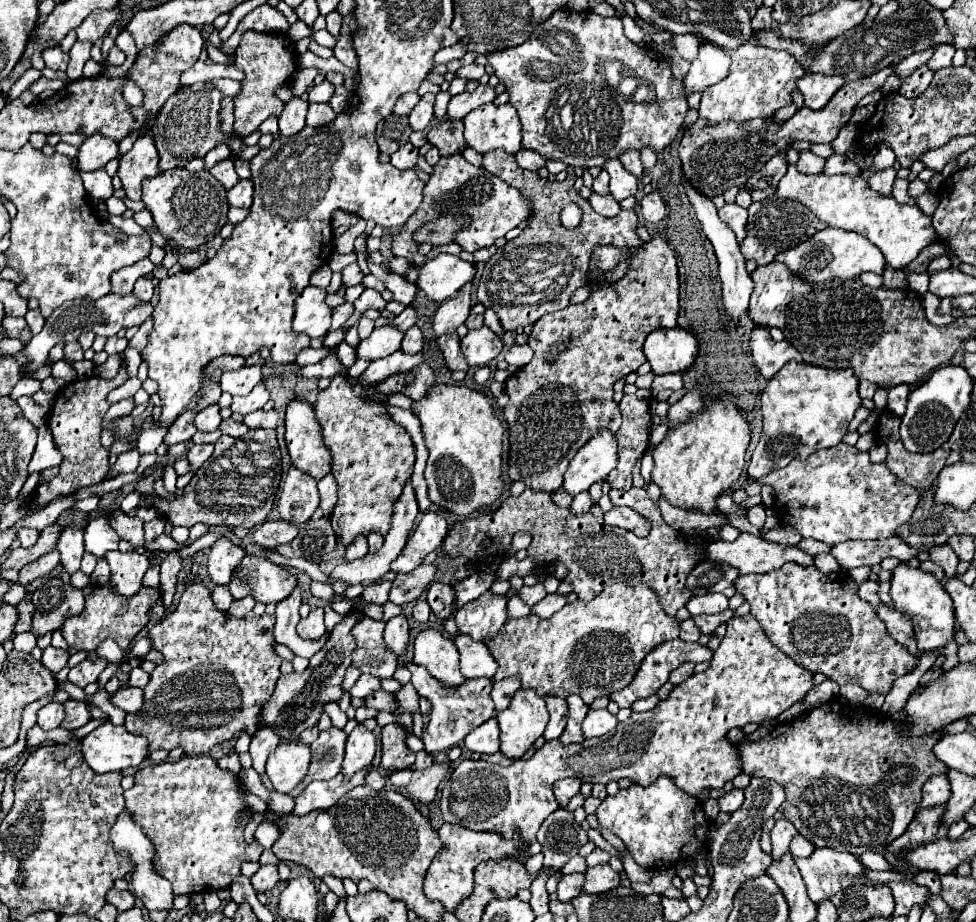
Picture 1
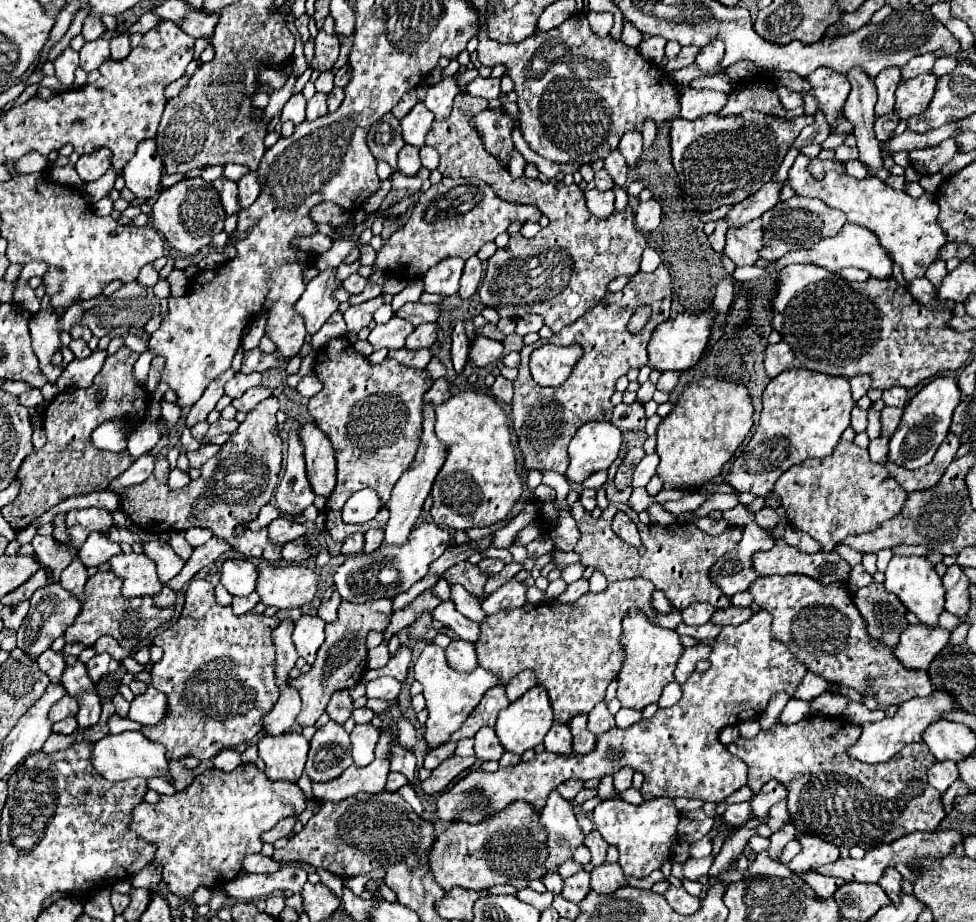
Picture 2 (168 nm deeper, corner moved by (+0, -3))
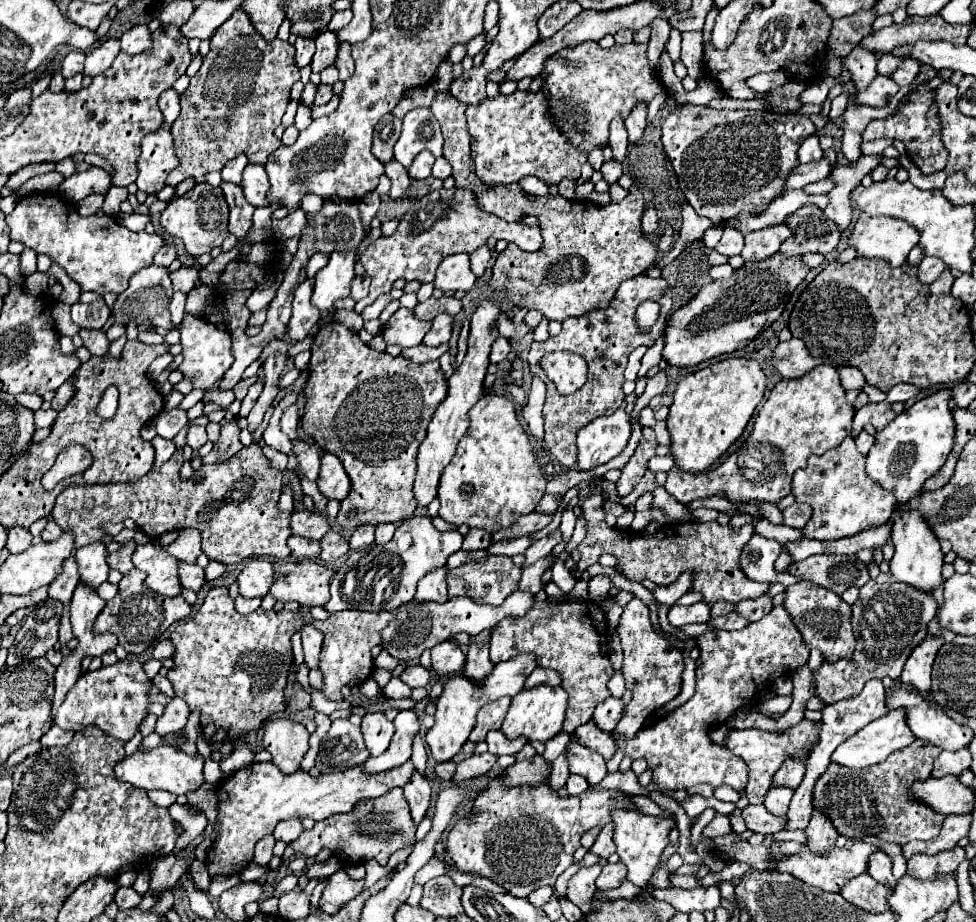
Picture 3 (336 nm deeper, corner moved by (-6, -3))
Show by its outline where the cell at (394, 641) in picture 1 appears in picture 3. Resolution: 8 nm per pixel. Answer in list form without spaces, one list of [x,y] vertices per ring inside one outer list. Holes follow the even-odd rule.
[[[412,665],[412,667],[406,667],[404,669],[404,673],[400,675],[400,679],[406,685],[410,685],[412,689],[414,687],[426,687],[428,681],[430,681],[430,673],[424,667],[420,667],[420,665]]]

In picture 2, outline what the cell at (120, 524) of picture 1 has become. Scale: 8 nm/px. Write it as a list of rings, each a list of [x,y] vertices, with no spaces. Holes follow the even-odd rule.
[[[144,541],[140,543],[144,547],[144,553],[156,561],[158,565],[158,579],[162,583],[168,583],[172,577],[176,577],[184,565],[184,559],[180,559],[170,545],[160,541]]]

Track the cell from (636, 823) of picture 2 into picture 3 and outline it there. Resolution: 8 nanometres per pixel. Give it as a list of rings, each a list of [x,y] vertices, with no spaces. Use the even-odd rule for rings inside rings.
[[[614,811],[612,813],[612,821],[616,825],[614,829],[614,841],[618,847],[618,855],[620,861],[628,867],[628,875],[626,879],[632,881],[638,887],[644,887],[648,883],[648,879],[654,873],[654,867],[660,861],[660,855],[664,851],[664,847],[668,845],[668,833],[674,825],[674,819],[664,819],[664,817],[652,817],[652,815],[642,815],[638,811]]]

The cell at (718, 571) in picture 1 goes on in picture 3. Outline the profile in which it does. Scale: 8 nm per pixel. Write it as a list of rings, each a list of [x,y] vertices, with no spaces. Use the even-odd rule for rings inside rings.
[[[754,533],[754,537],[744,547],[742,557],[740,557],[740,565],[744,573],[748,575],[748,579],[756,579],[760,583],[782,583],[786,587],[798,583],[796,575],[780,573],[774,569],[774,561],[778,559],[780,549],[782,545],[778,541],[766,539]]]

